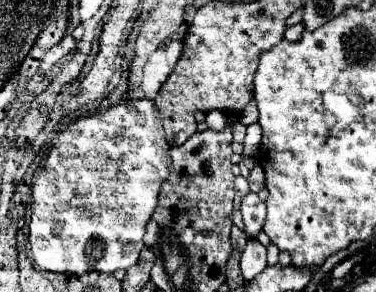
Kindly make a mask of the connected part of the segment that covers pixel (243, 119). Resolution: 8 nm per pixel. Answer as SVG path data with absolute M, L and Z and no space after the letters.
M253 98L244 108L239 121L245 126L249 126L258 121L259 112L255 99Z

